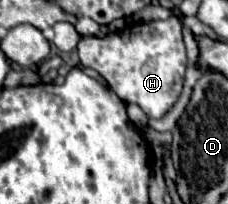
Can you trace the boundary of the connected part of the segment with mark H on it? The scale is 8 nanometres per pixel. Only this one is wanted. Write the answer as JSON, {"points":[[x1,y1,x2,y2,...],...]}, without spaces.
{"points":[[171,16,169,20,139,22,123,28,121,32,109,34,103,40,85,36,77,50,83,66,97,70,121,100,141,106,149,118,163,118,183,90,187,54,177,16]]}

